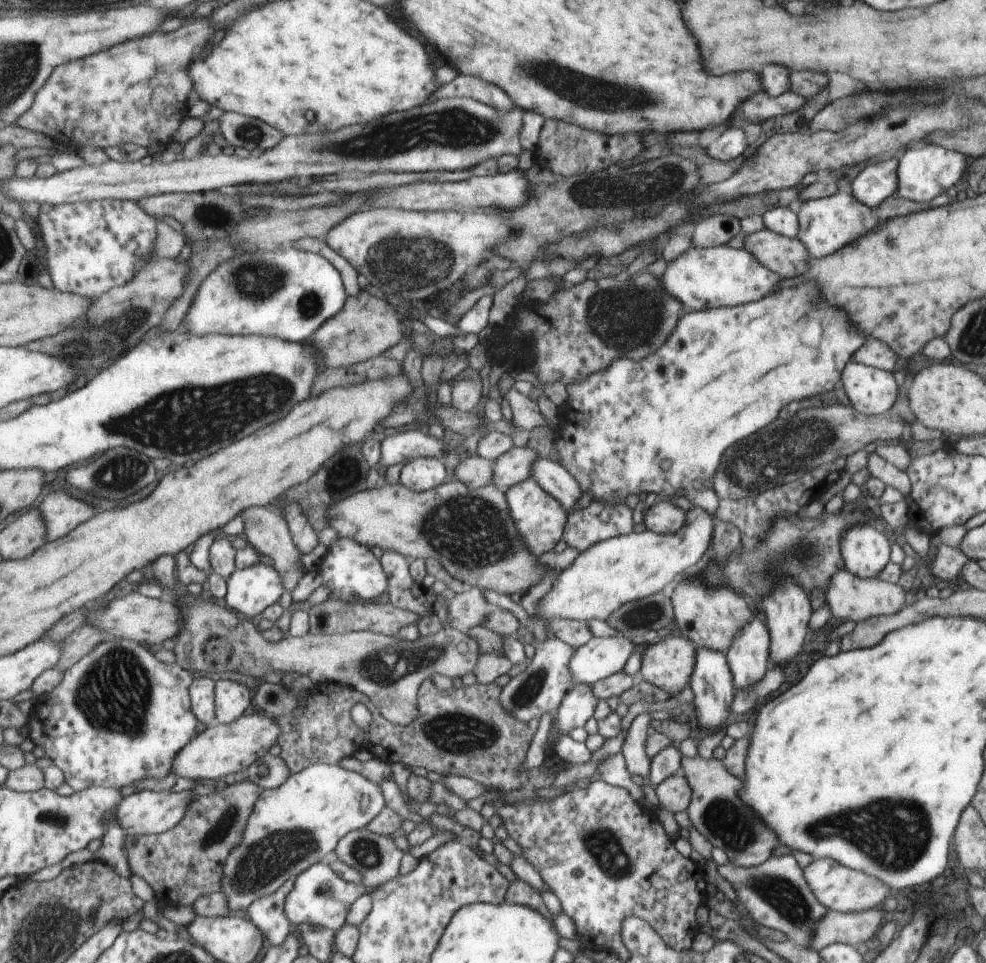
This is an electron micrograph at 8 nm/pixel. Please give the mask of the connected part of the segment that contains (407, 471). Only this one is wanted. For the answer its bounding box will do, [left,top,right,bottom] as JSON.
[398,458,445,492]

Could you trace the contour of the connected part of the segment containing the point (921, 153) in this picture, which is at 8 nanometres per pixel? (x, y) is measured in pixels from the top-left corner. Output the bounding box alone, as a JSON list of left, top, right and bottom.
[896,142,965,203]

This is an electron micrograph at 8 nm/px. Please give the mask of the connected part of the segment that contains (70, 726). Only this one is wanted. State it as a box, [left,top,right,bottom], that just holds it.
[28,639,200,791]

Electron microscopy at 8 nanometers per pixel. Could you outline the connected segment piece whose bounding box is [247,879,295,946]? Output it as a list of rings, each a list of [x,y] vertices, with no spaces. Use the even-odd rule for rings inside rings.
[[[295,879],[286,882],[279,891],[257,898],[248,908],[250,919],[262,930],[272,946],[283,944],[291,932],[291,920],[285,912],[285,900],[295,887]]]

